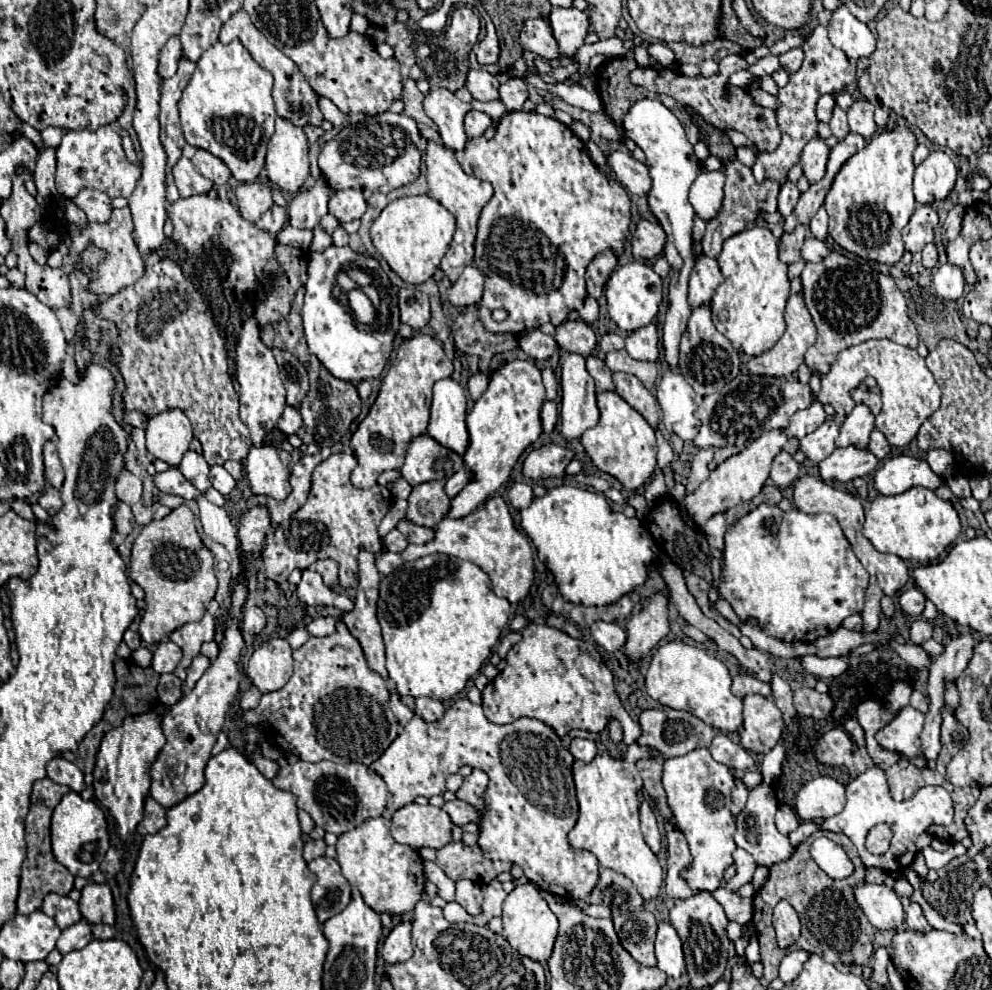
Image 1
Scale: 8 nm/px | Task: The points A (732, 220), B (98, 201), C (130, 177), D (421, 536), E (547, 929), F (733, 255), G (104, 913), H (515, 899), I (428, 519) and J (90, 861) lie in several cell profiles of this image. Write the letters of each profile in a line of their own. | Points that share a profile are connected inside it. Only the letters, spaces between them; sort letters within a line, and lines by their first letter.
A
B
C
D
E H
F
G
I
J

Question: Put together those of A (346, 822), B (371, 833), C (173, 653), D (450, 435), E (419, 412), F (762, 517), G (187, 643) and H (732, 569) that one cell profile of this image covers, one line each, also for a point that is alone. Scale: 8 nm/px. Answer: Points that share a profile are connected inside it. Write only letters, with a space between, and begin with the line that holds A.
A
B
C
D
E
F H
G

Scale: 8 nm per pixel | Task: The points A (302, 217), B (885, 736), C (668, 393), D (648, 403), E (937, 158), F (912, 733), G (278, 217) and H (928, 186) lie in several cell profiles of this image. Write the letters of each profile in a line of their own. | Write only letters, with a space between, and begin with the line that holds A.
A
B F
C
D
E H
G

